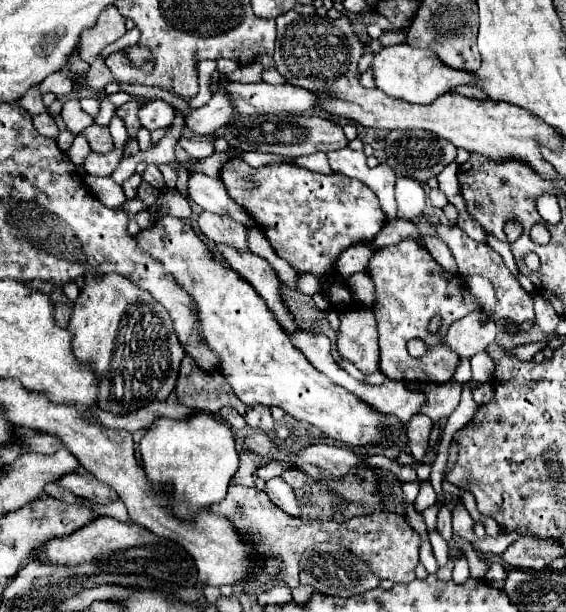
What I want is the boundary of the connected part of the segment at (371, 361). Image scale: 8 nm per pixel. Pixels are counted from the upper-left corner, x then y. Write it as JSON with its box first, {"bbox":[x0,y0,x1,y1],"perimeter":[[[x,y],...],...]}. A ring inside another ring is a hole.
{"bbox":[337,306,379,374],"perimeter":[[[357,306],[355,310],[339,314],[337,350],[363,374],[373,374],[379,370],[377,322],[369,308]]]}

